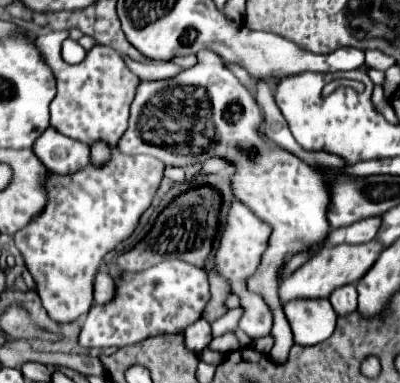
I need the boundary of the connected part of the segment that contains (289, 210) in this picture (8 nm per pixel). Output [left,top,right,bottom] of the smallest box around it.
[117,48,331,364]

